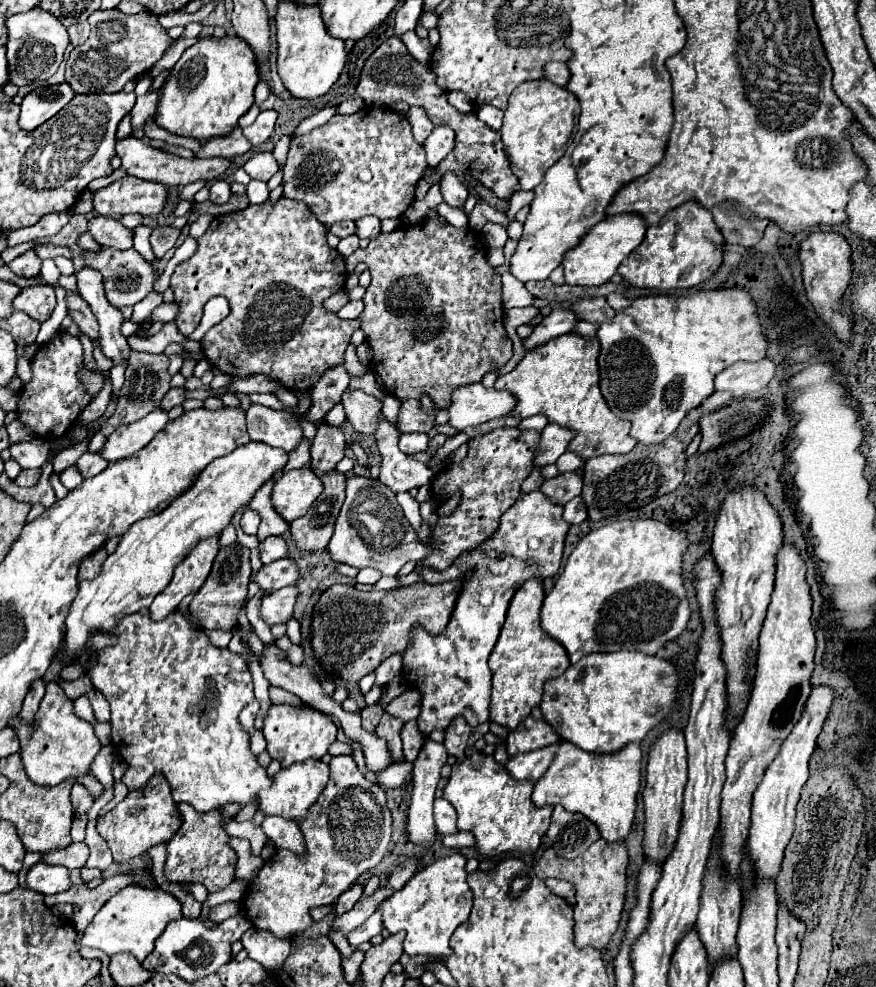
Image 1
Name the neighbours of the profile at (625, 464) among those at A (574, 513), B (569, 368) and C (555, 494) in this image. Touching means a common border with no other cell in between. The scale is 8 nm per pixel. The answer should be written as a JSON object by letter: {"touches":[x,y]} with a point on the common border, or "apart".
{"A":{"touches":[585,505]},"B":{"touches":[613,454]},"C":{"touches":[583,481]}}

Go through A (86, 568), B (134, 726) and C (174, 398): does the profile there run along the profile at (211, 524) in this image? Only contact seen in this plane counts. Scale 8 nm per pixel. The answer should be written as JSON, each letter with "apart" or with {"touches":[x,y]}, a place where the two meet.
{"A":{"touches":[98,573]},"B":{"touches":[125,616]},"C":"apart"}

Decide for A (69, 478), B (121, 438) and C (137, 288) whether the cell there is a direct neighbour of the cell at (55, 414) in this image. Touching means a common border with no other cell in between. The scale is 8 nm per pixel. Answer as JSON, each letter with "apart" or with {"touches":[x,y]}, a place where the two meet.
{"A":"apart","B":"apart","C":"apart"}

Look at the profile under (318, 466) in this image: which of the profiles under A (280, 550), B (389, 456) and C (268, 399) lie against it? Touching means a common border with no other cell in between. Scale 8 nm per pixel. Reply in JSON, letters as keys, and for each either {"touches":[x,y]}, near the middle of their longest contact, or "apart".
{"A":"apart","B":"apart","C":"apart"}

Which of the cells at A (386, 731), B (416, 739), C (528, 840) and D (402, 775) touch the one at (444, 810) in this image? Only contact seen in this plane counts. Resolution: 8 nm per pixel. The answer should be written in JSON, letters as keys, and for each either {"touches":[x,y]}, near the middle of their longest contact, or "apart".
{"A":"apart","B":"apart","C":{"touches":[455,811]},"D":"apart"}

